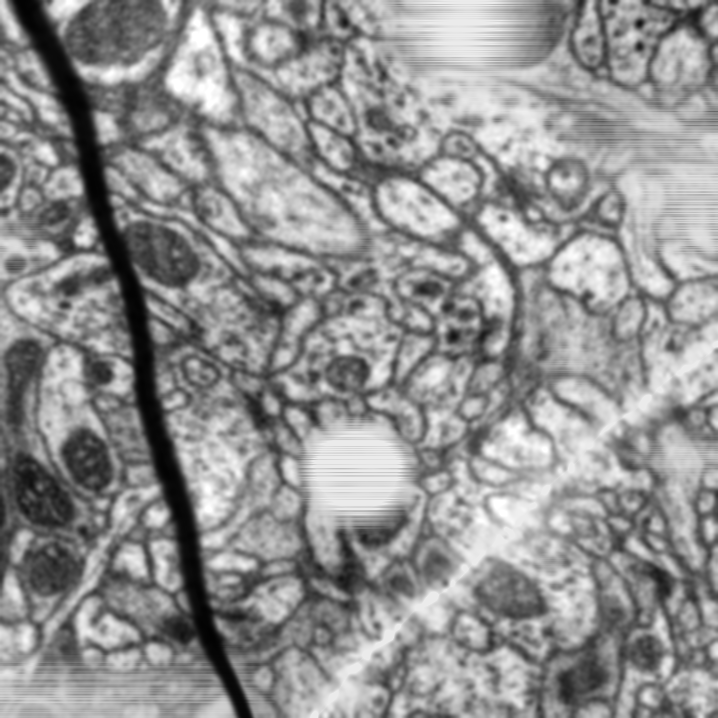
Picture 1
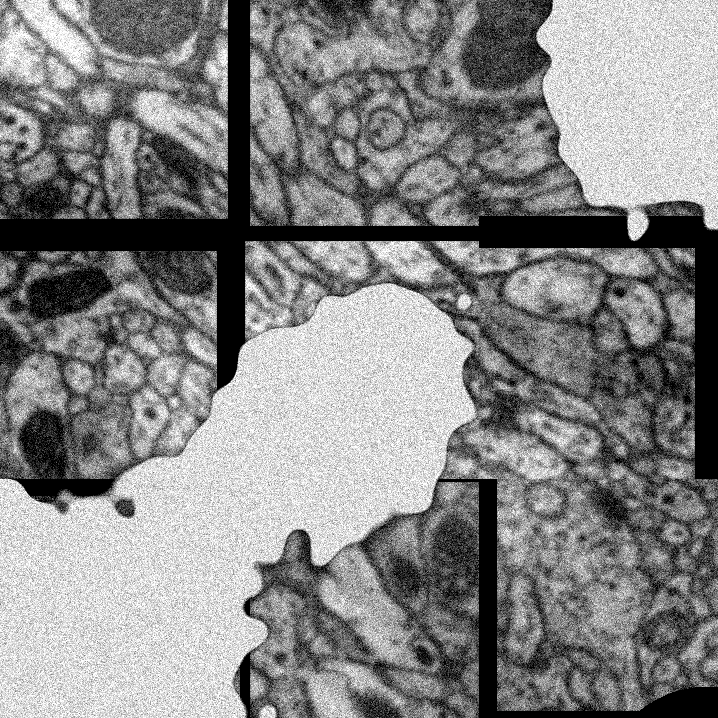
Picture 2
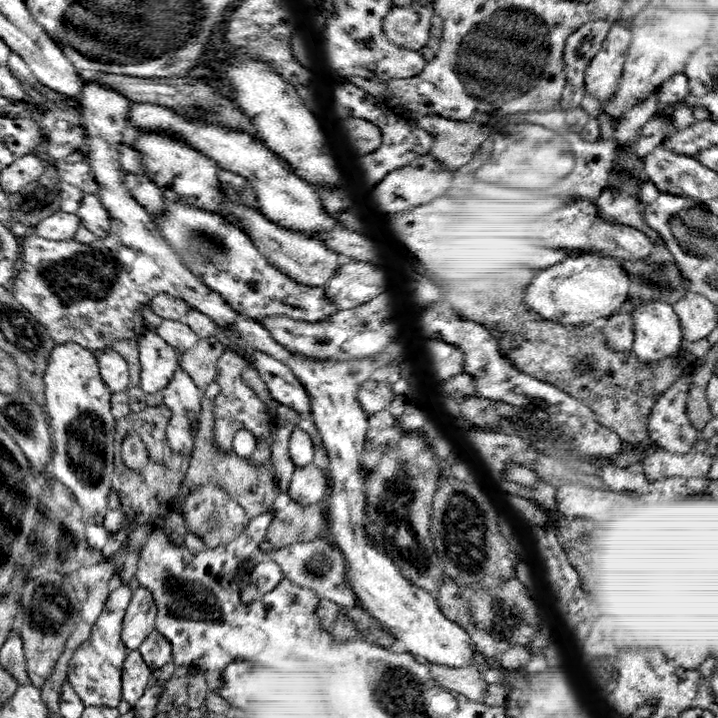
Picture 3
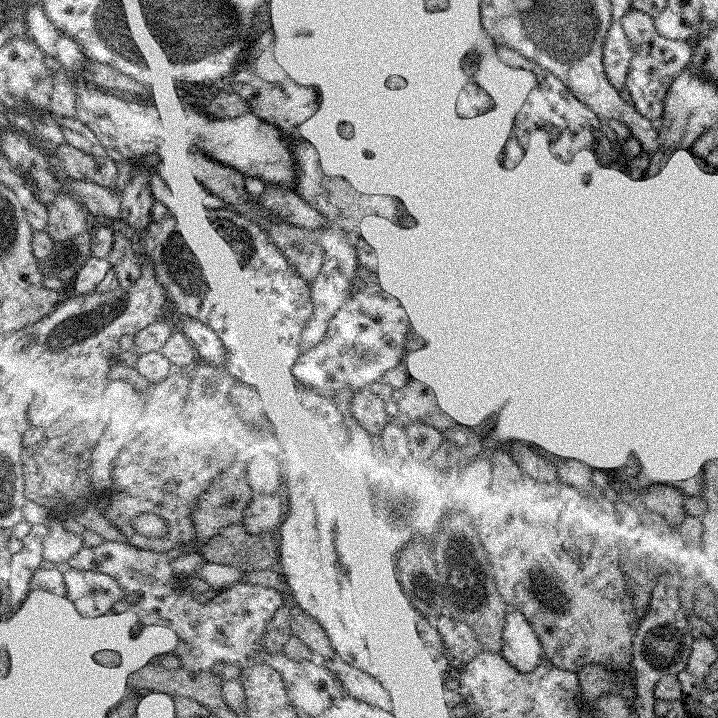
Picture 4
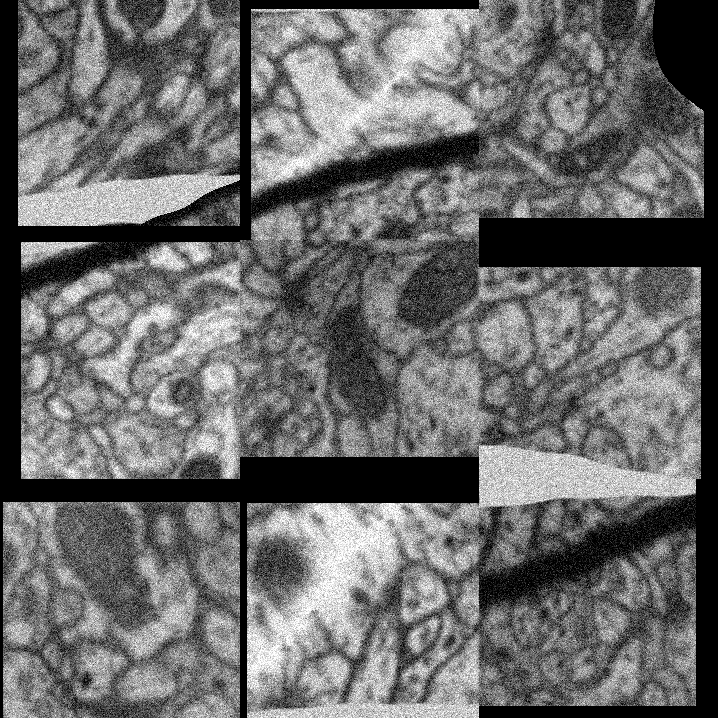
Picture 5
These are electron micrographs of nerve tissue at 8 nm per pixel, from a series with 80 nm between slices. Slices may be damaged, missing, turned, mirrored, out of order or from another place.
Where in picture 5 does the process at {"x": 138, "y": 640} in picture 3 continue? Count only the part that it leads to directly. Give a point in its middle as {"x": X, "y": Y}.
{"x": 569, "y": 110}

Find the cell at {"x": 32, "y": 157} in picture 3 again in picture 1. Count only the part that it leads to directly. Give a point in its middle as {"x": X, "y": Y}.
{"x": 64, "y": 184}

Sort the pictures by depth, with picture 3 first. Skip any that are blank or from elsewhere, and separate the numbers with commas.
3, 2, 4, 1, 5

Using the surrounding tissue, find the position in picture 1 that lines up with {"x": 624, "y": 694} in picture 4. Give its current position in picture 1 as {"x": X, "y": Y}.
{"x": 603, "y": 697}

